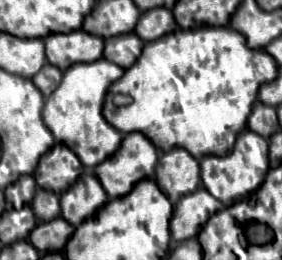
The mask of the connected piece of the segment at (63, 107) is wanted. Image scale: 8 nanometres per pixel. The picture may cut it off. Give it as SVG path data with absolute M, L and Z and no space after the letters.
M99 58L97 62L91 64L69 66L69 70L63 72L63 80L57 86L57 90L45 100L43 108L45 126L51 130L57 142L65 142L65 146L69 146L81 158L85 168L97 166L97 162L109 158L109 154L113 154L113 150L117 150L117 146L121 144L123 134L109 126L101 114L107 88L111 86L111 82L121 78L121 74L123 74L121 66L105 62L105 58Z

